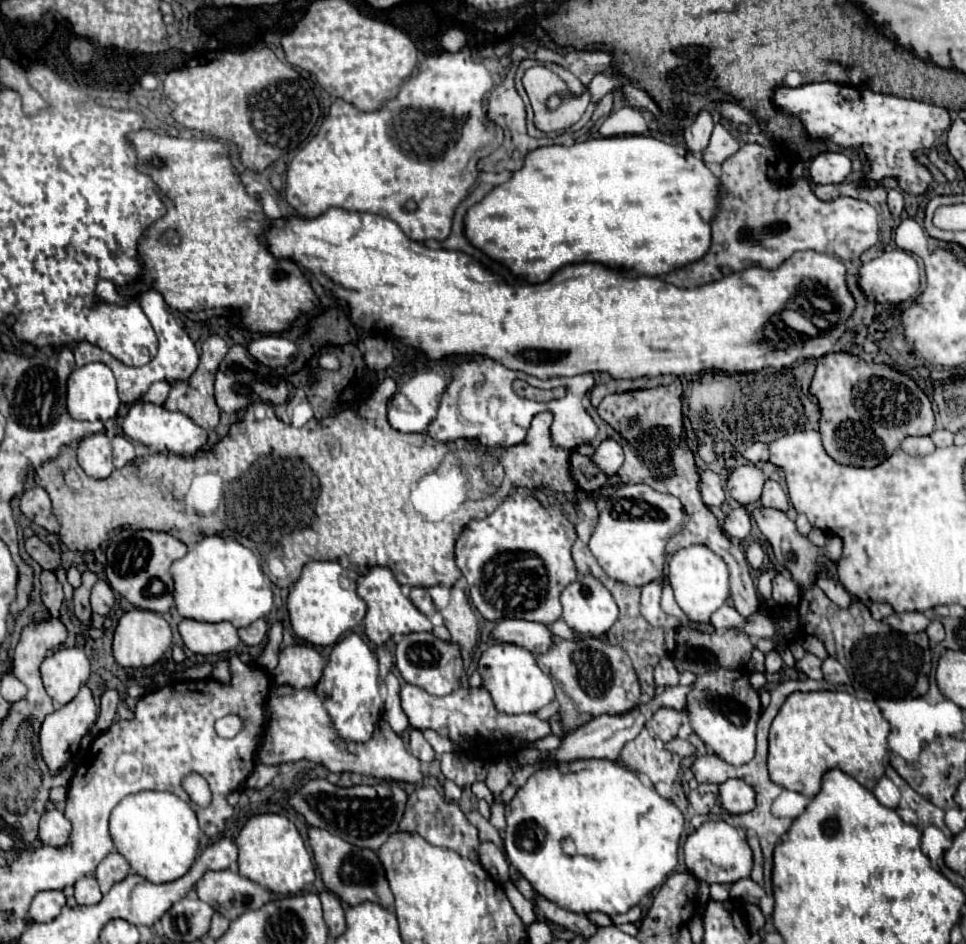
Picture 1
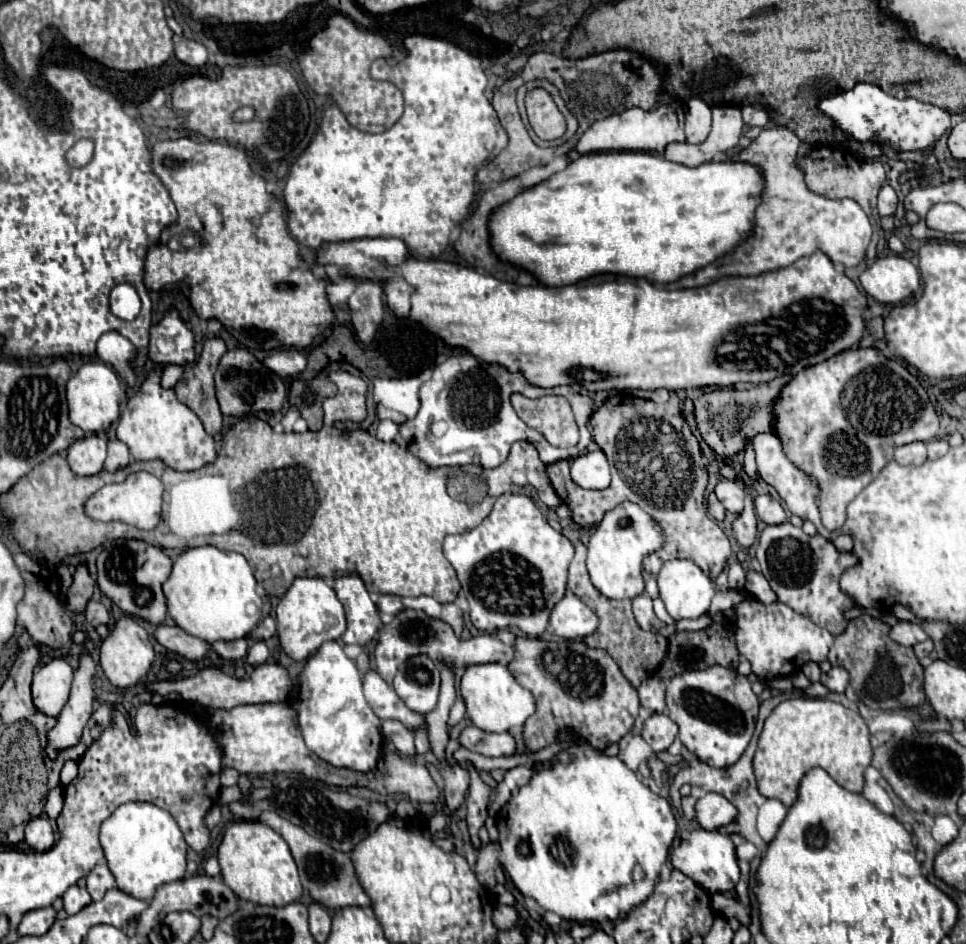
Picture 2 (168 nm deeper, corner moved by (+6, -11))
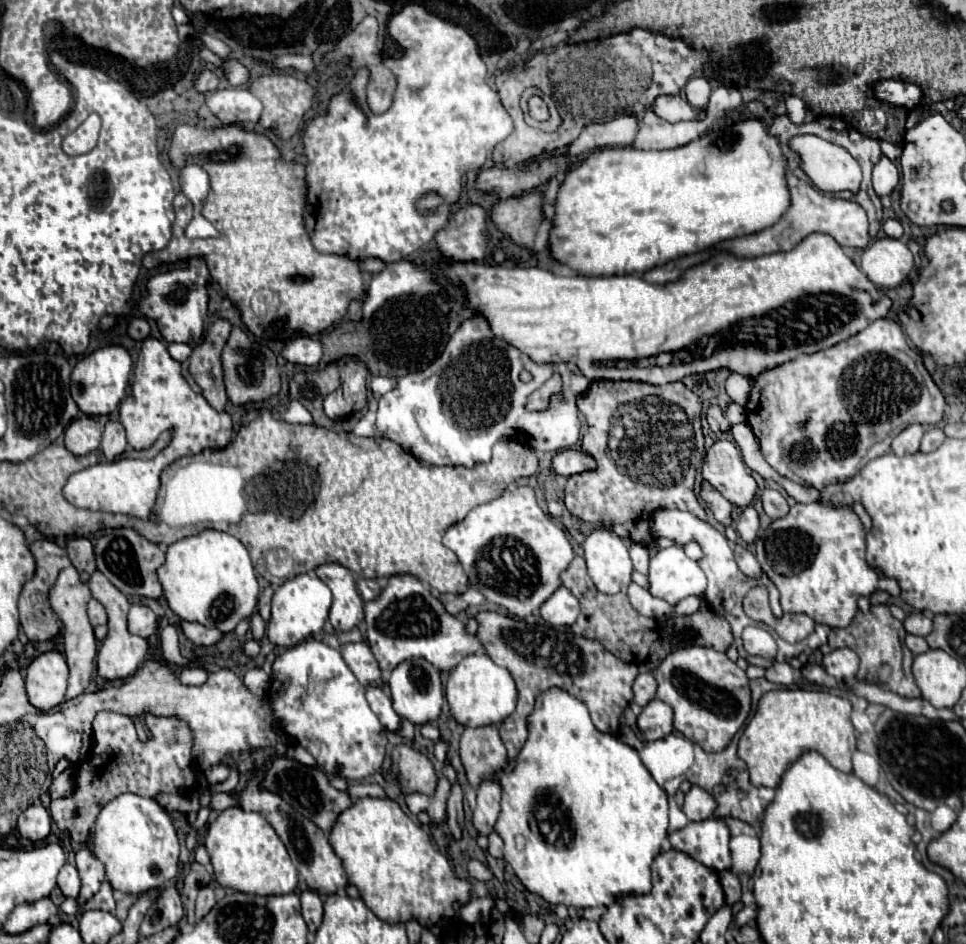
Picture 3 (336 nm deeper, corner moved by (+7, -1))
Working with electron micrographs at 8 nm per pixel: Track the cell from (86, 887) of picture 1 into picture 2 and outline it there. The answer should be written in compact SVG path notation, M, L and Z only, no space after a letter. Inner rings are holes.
M80 884L70 886L70 888L64 892L62 900L64 900L64 910L66 910L66 914L76 914L76 912L80 912L84 906L88 906L88 904L92 902L88 890L86 890L84 886L80 886Z

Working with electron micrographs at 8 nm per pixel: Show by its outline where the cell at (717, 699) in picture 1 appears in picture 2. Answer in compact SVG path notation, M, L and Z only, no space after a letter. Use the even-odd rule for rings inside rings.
M714 664L706 670L686 670L674 676L664 692L668 716L678 724L678 738L692 754L714 768L726 768L742 756L758 716L758 698L746 676Z

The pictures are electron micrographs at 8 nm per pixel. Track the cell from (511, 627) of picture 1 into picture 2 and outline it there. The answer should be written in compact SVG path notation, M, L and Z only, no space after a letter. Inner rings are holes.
M404 608L388 624L380 626L376 648L374 648L374 662L376 662L378 674L388 684L392 684L392 678L402 662L406 662L412 656L420 656L420 654L426 654L436 664L442 662L442 664L448 664L454 668L466 668L472 664L486 664L486 662L508 664L514 656L512 646L500 642L492 634L480 634L474 638L456 638L450 624L446 624L438 618L430 618L430 616L426 616L426 612L414 610L414 608Z

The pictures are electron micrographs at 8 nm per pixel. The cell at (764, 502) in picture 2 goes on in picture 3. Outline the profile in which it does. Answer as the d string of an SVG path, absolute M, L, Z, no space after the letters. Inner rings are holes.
M769 486L761 490L761 502L763 502L765 514L769 518L773 518L773 520L781 518L781 516L785 516L789 512L789 504L783 498L783 494L777 492L777 490L773 490L773 488L769 488Z

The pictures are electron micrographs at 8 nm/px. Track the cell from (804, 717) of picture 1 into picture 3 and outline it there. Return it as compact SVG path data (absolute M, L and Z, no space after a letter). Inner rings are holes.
M799 688L777 689L763 694L755 716L749 720L739 740L739 756L747 762L751 784L777 788L783 772L807 750L823 754L831 766L845 774L853 772L857 732L851 724L851 702L829 692Z

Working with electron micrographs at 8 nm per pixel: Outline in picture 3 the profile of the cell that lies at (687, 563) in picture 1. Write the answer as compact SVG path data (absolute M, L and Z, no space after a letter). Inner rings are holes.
M679 546L659 550L649 564L649 592L671 604L687 596L699 596L707 588L701 566L691 560Z

